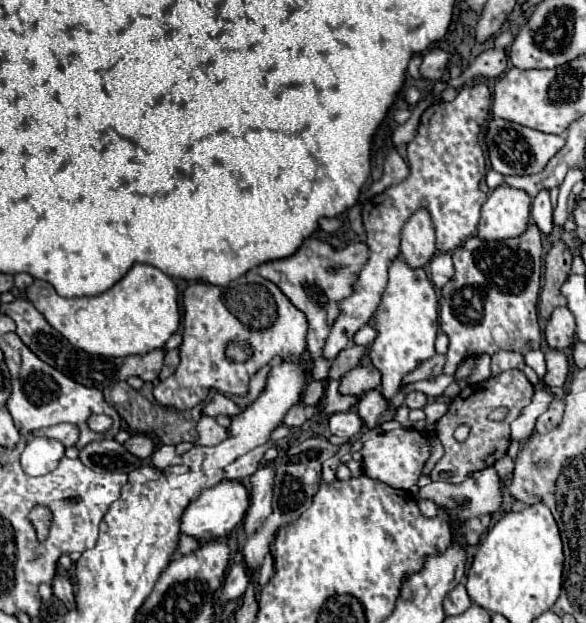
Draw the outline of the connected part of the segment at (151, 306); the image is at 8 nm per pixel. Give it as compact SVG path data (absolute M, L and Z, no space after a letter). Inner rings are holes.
M134 264L122 280L98 296L62 298L48 282L42 280L36 280L26 294L50 326L70 340L70 344L96 356L124 358L132 354L148 354L162 348L180 326L178 288L170 276L150 264ZM40 288L48 294L40 296Z

